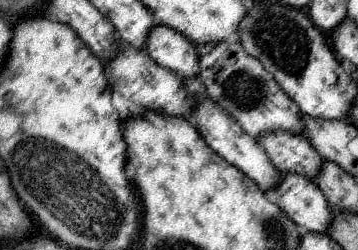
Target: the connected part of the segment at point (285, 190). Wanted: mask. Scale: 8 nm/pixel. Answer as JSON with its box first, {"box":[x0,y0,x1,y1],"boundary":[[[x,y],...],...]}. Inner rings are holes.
{"box":[269,173,336,234],"boundary":[[[281,173],[279,188],[269,196],[305,232],[327,234],[336,218],[327,197],[313,180],[296,174]]]}

